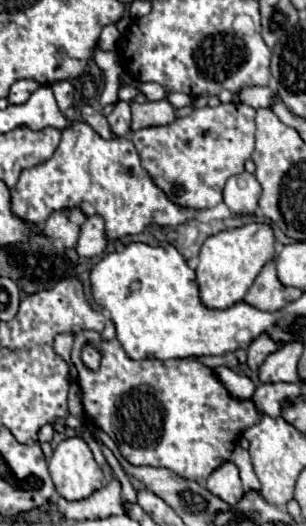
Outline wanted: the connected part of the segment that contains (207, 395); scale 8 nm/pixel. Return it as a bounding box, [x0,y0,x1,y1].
[72,330,262,486]

